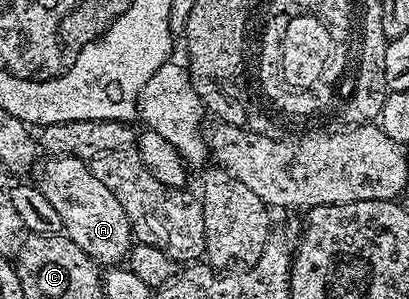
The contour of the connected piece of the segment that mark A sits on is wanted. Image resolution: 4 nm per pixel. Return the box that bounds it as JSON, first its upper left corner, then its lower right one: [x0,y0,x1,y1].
[35,155,135,264]

